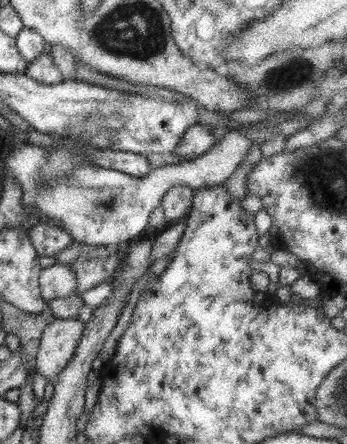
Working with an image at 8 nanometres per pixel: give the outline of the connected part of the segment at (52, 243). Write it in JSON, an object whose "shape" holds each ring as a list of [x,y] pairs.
{"shape":[[[49,220],[31,226],[30,237],[39,257],[57,255],[74,241],[68,232]]]}

